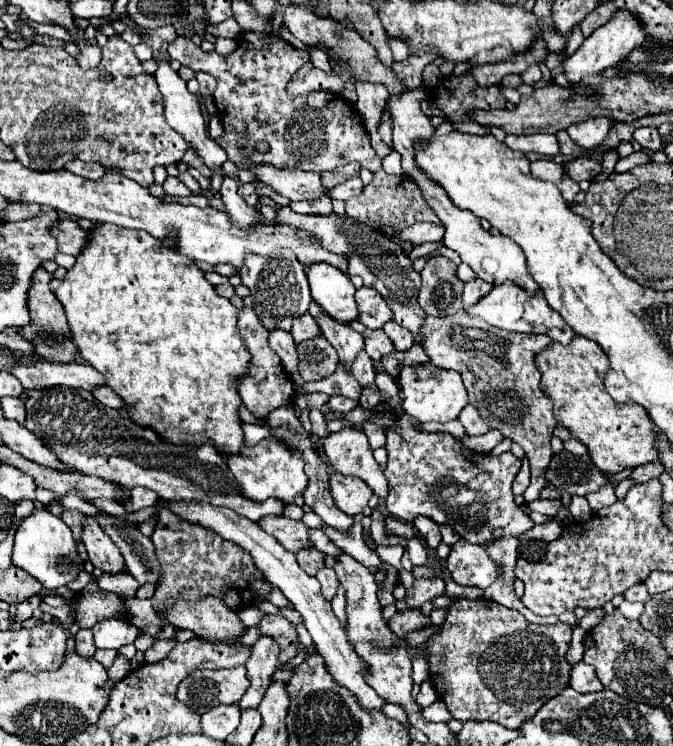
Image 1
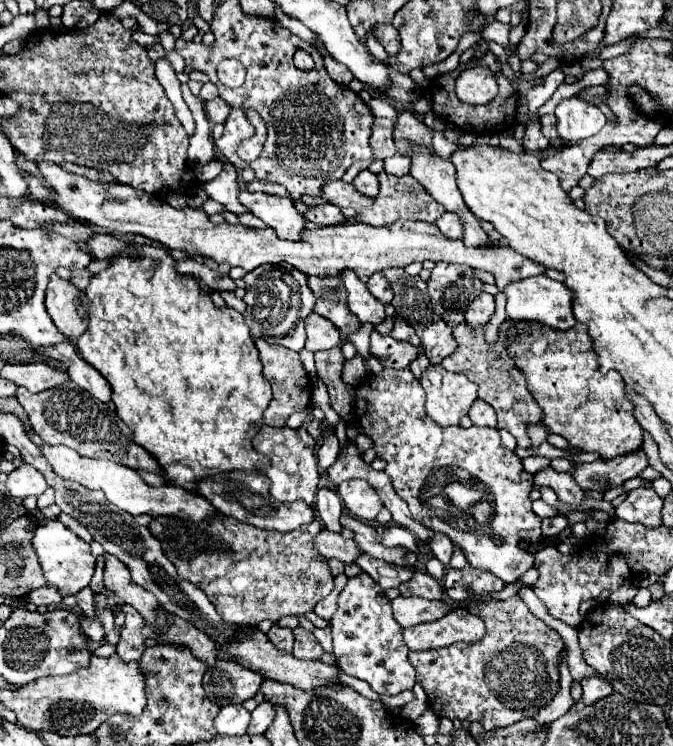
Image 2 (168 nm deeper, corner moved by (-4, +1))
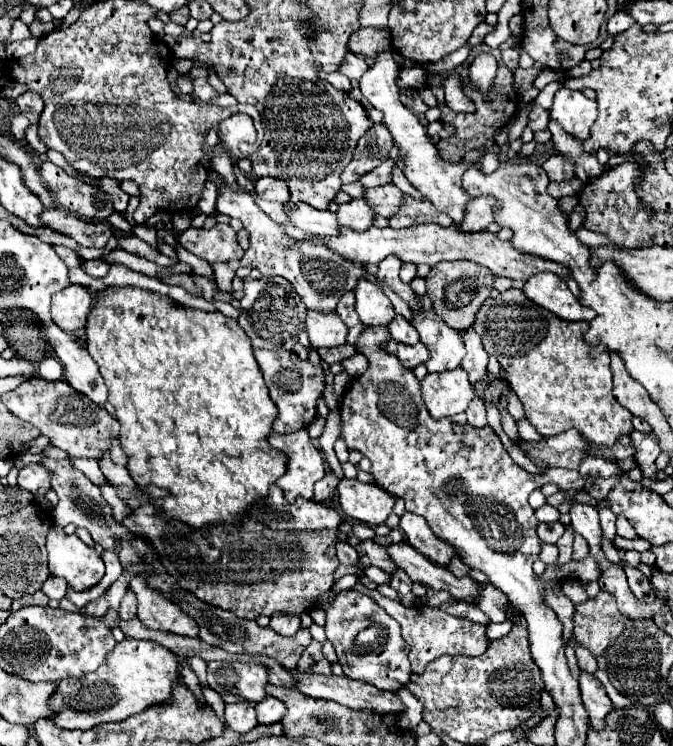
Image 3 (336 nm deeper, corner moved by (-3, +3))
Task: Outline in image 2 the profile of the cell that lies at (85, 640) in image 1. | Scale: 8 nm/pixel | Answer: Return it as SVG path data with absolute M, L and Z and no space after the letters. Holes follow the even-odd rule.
M82 619L80 621L82 631L92 639L92 641L102 641L104 639L104 629L100 621L90 621L90 619Z

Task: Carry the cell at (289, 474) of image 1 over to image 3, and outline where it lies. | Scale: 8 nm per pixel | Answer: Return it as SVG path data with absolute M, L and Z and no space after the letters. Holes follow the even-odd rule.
M307 429L291 435L273 433L269 443L279 451L283 449L283 453L289 457L287 473L277 483L283 489L285 499L295 501L297 495L311 499L313 485L325 475L325 467L319 449L307 435Z

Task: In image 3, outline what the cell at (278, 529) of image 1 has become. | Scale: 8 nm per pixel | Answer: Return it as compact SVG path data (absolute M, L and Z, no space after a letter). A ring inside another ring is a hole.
M363 541L361 547L357 549L359 557L361 557L361 567L367 567L367 565L377 565L379 569L387 571L387 573L395 573L399 567L391 561L389 553L385 547L373 543L373 541Z

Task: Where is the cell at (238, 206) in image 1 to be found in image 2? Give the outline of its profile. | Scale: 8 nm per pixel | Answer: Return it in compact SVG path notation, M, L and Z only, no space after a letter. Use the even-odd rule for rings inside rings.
M240 191L240 203L250 209L252 215L262 219L270 229L274 229L280 239L300 239L306 219L294 209L290 197Z

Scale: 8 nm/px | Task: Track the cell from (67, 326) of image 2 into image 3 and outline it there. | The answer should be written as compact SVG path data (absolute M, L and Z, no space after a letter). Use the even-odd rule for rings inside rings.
M69 285L59 291L51 301L51 319L63 331L75 331L85 327L91 311L91 293L83 285Z

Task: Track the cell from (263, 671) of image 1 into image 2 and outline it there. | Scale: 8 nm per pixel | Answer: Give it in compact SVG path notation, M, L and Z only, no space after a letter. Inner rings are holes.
M272 625L272 629L270 629L266 635L268 635L270 643L272 643L276 649L280 649L280 651L284 651L284 653L292 653L294 637L292 637L292 631L290 631L290 629L282 629L282 627L278 627L278 625Z

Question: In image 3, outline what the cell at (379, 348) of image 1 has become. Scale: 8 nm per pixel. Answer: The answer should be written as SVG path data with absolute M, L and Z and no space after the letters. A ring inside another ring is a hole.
M391 339L391 343L387 345L387 353L399 357L399 361L407 367L407 369L415 369L417 365L425 363L429 359L429 351L423 343L417 345L403 345L403 343L395 343Z

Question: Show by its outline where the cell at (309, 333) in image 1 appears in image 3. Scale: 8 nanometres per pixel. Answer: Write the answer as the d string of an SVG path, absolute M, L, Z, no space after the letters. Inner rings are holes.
M307 311L307 333L311 339L311 345L315 347L335 347L343 345L345 337L349 333L349 327L339 319L335 311L323 313L323 311Z

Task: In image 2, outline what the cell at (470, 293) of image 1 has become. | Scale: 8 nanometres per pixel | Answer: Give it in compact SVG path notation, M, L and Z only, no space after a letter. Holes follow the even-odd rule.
M490 293L476 295L476 299L468 305L468 311L466 311L466 319L470 325L486 323L490 321L492 315L494 315L494 295Z

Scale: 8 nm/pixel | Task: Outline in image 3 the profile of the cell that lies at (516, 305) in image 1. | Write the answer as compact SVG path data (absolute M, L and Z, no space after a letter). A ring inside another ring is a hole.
M537 273L531 279L527 279L523 287L525 295L557 315L565 321L591 321L595 317L595 311L581 305L577 297L569 291L567 283L557 277L555 273Z

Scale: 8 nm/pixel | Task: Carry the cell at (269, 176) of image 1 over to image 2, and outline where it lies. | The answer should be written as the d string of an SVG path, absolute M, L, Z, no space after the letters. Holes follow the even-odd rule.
M330 181L324 185L320 199L340 207L340 209L360 209L360 207L368 207L372 203L370 197L364 197L360 193L356 193L354 185L344 183L344 181Z

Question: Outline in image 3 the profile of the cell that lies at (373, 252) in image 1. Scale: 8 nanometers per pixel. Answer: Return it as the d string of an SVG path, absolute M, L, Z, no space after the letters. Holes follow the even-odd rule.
M417 297L423 303L423 311L413 315L413 327L421 335L421 343L431 351L431 359L425 363L429 373L443 373L449 369L457 369L463 361L465 345L459 333L447 327L433 311L431 299Z

